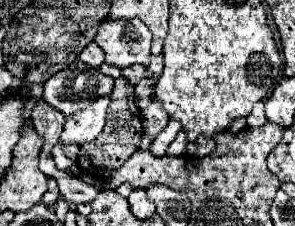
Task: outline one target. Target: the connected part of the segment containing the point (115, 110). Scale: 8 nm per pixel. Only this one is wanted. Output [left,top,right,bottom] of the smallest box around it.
[77,76,143,180]

